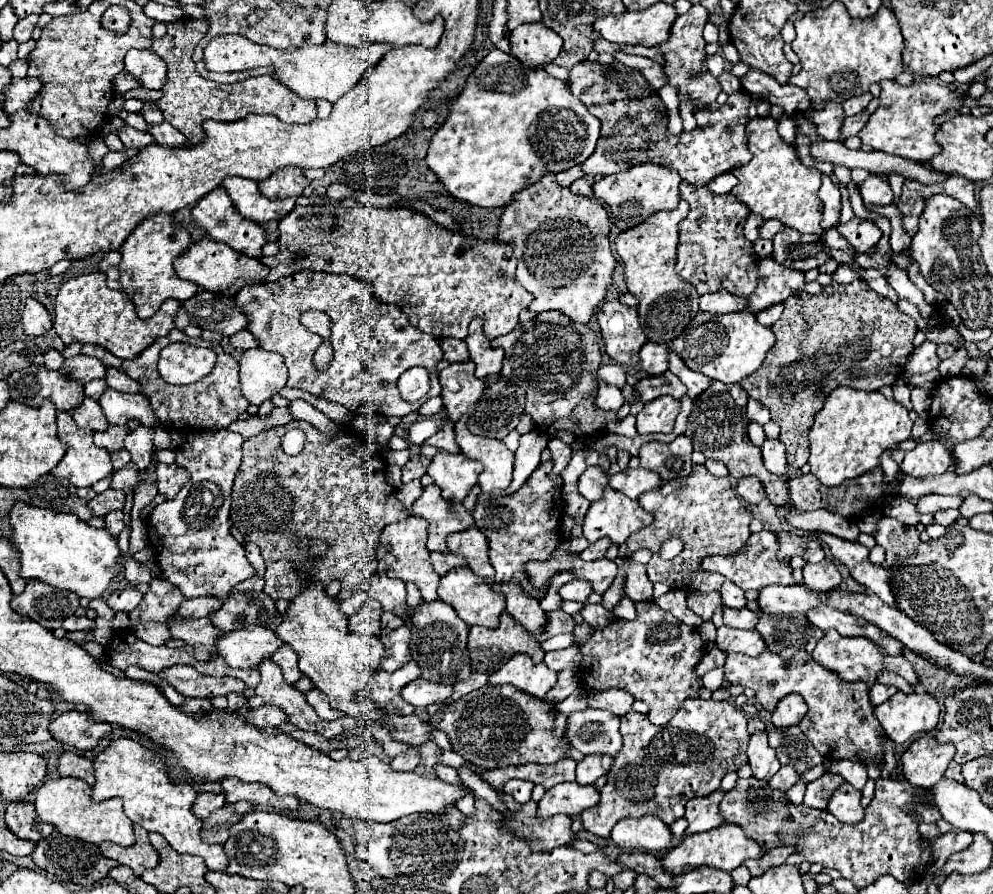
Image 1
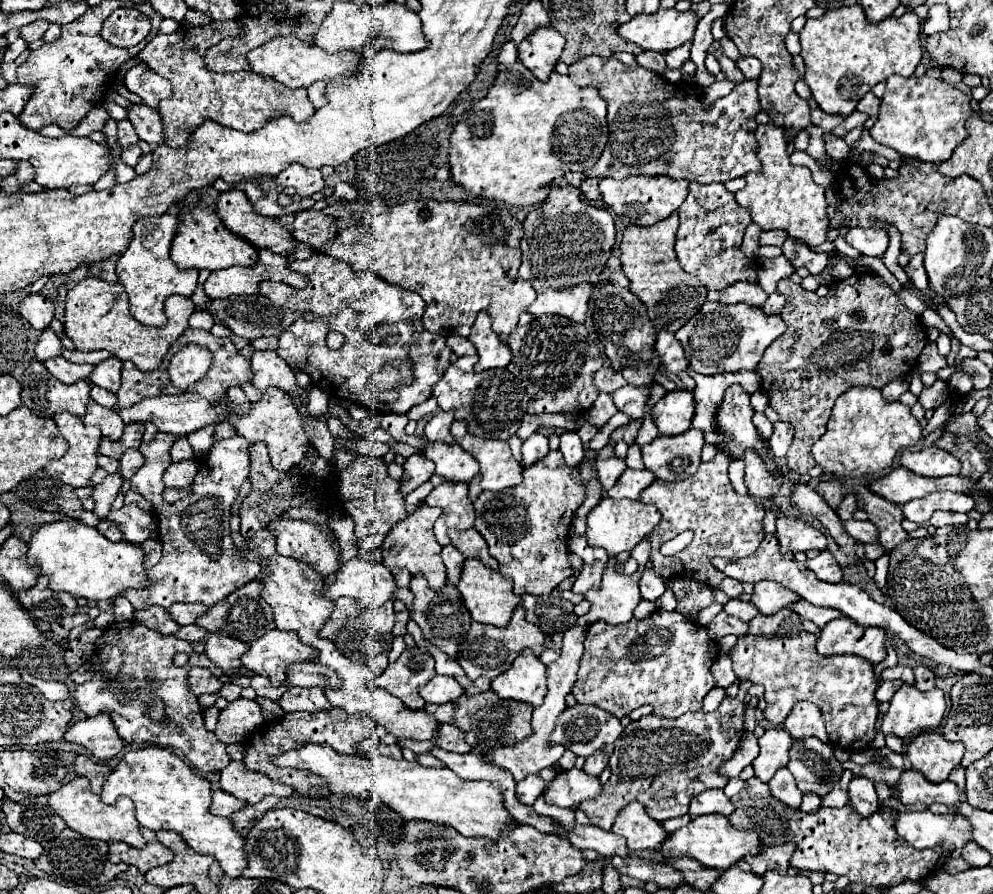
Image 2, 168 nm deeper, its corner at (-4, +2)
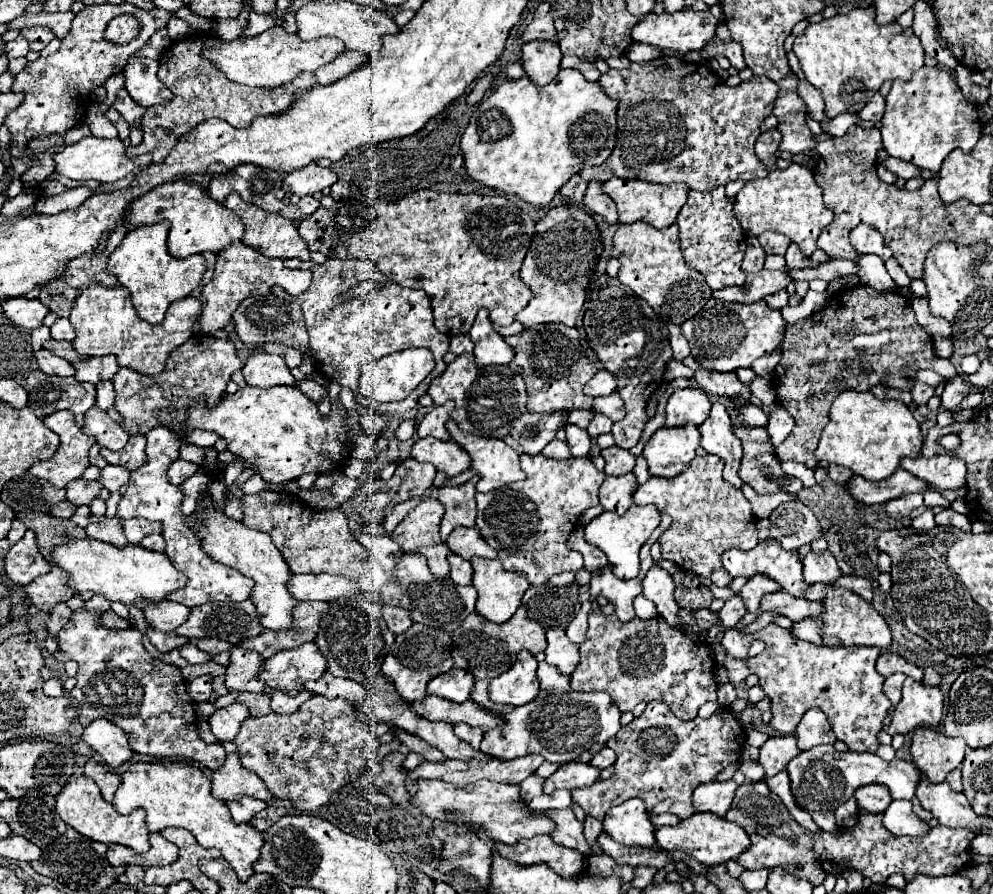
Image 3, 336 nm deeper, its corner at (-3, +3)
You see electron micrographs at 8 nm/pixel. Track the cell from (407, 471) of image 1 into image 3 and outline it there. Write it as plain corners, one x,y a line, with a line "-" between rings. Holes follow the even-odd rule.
405,458
399,462
393,478
387,482
387,486
397,494
397,502
409,500
411,496
421,496
435,478
433,464
417,462
415,458

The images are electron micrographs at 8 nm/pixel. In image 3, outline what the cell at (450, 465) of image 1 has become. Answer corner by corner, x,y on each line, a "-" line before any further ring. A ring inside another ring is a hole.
421,438
413,446
411,456
419,462
431,462
439,472
445,472
447,476
457,476
471,468
469,454
453,440
441,442
437,438

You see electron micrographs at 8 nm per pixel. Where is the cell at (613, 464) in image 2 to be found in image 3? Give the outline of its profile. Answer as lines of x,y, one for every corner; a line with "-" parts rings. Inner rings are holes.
617,446
601,450
601,456
605,458
605,474
607,476
627,474
635,466
635,456
629,450
621,450

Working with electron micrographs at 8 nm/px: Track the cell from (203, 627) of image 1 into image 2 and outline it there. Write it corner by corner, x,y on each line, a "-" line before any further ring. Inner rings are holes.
208,633
208,641
206,641
206,655
220,667
224,669
224,673
230,679
236,679
240,675
242,669
242,653
246,653
248,645
238,641
238,639
230,639
218,633

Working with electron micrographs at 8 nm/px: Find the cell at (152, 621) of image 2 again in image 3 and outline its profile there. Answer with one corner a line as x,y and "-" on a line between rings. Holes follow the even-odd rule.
147,626
147,638
151,640
151,644
159,650
159,652
171,652
183,644
187,644
189,640
185,636
179,636
175,630
169,630
169,632
161,632
161,630
155,630
151,626

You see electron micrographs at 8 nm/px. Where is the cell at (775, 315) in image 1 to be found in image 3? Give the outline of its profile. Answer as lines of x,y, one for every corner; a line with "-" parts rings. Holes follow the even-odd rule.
779,290
777,294
767,296
765,302
767,302
769,308
777,308
777,310
781,310
781,308
785,308
785,306
789,304
789,292
787,292
787,290

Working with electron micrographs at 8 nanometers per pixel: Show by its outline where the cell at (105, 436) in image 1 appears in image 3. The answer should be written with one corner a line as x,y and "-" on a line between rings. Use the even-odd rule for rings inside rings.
129,436
129,442
125,444
125,448
117,452
101,448
101,456
109,464
119,464
129,470
135,470
145,462
145,436

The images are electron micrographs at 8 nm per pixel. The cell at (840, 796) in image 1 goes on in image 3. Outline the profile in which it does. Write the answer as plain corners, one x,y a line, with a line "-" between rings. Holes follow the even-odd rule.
869,784
869,786
861,786
855,790
853,794
857,798
857,804
861,810
867,810
867,812
885,812
885,808
889,806
891,802
891,796
889,796
889,790
881,784

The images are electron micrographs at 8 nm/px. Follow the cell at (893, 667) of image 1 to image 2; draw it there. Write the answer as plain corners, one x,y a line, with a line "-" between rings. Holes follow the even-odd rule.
920,665
914,669
914,675
916,675
916,687
920,691
928,691
934,687
934,671
932,669

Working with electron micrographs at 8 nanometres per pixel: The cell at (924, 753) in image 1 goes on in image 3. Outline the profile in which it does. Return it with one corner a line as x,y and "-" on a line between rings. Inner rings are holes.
917,728
913,732
913,764
931,782
943,782
945,776
963,762
965,750
967,744
963,738
947,738
945,734
929,728

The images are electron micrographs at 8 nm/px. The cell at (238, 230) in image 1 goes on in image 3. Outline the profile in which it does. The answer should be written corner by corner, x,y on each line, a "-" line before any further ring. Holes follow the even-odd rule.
229,194
227,200
223,202
231,212
235,212
235,216
245,224
245,244
247,246
253,246
253,248
259,248
265,256
269,258
281,258
281,260
287,260
287,258
301,258
301,260
309,260
309,248
305,244
305,240
299,236
297,228
293,226
293,222
289,218
283,218
279,214
269,214
257,206
251,206
251,204
245,204
241,200
241,196
237,194

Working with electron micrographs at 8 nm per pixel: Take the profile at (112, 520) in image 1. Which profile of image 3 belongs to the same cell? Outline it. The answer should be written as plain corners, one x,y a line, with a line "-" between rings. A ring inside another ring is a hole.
105,518
105,520
99,520
95,524
89,524
85,528
85,532
89,538
97,538
97,540
109,542
113,546
125,546
127,544
123,528
119,524
119,518

